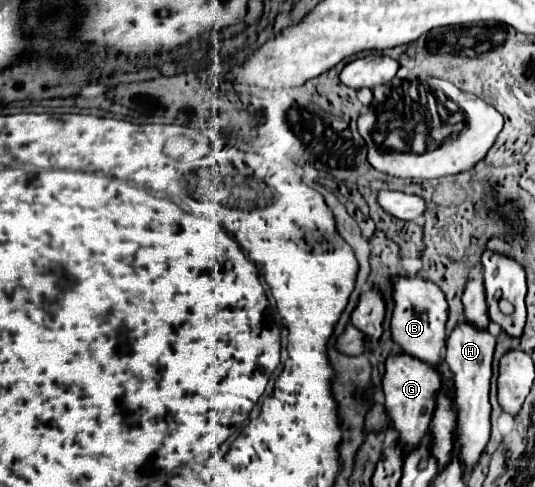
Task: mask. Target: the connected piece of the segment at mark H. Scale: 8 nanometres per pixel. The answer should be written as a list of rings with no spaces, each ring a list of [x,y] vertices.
[[[461,323],[453,329],[447,341],[445,361],[455,379],[455,405],[457,405],[457,447],[461,447],[461,463],[473,471],[477,459],[481,459],[483,449],[489,443],[491,433],[491,405],[489,405],[489,379],[491,379],[491,359],[495,349],[495,337],[481,331],[469,323]]]

